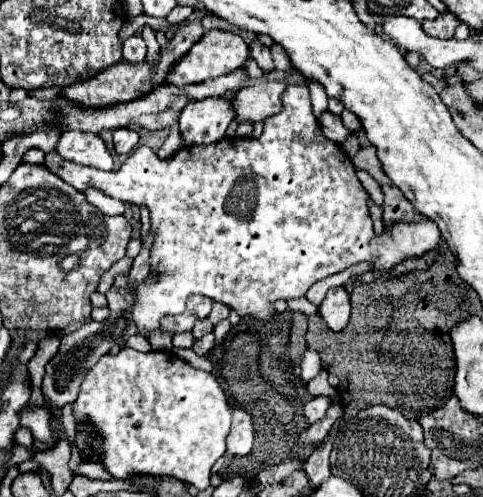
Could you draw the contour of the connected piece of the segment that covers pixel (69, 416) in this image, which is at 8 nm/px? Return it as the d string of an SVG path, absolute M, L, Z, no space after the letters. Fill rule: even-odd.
M72 403L66 404L62 409L61 417L63 432L66 436L63 439L68 441L68 443L74 443L76 435L76 421L74 417L74 412L72 411Z

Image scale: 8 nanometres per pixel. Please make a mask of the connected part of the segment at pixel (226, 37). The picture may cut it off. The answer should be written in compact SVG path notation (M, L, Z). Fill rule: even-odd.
M208 31L180 61L176 61L176 65L172 67L172 73L168 73L164 83L174 85L174 87L184 87L184 85L216 79L220 75L228 75L228 73L234 73L236 69L240 69L244 65L244 61L248 59L248 55L250 55L248 45L244 43L244 39L240 35L226 33L226 31Z

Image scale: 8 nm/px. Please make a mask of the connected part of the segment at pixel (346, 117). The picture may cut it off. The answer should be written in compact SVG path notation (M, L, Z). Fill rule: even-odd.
M344 109L344 111L342 111L340 119L342 119L344 127L348 127L348 129L350 129L350 131L354 131L354 133L356 133L356 131L360 131L360 127L362 127L362 125L360 125L360 119L358 119L352 111L348 111L348 109Z

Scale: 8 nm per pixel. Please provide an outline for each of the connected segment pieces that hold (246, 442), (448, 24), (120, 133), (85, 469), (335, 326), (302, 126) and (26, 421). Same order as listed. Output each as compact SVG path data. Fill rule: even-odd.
M234 409L232 411L232 429L226 437L226 451L232 455L248 455L254 443L254 427L252 427L252 417L242 411Z
M446 13L446 15L438 15L434 21L424 21L424 31L432 37L440 37L440 39L452 39L454 37L454 31L458 27L460 19L454 17L452 13Z
M116 129L114 131L114 151L116 153L130 153L138 145L138 133L130 129Z
M84 461L82 465L78 465L72 475L80 475L80 477L88 477L88 479L106 479L110 481L110 477L104 473L104 469L100 467L100 463L90 463L90 461Z
M332 287L320 303L320 317L334 333L342 331L350 319L350 301L344 287Z
M288 85L288 89L284 91L282 101L284 101L282 113L278 113L274 117L268 117L264 121L264 133L260 135L260 139L222 139L216 145L192 145L192 147L186 145L186 147L182 147L168 161L158 159L156 153L152 153L152 149L148 149L148 147L138 147L126 159L126 163L120 167L120 171L100 171L100 169L92 169L92 167L86 167L86 165L76 165L74 161L66 161L58 153L46 153L44 155L44 163L42 165L46 169L52 169L52 173L56 173L62 181L72 185L74 189L82 191L82 189L88 189L88 185L96 185L96 189L104 189L104 193L108 193L108 197L122 199L122 201L132 201L134 205L146 205L150 209L152 229L156 233L156 239L154 239L154 245L152 245L152 251L150 251L152 271L150 271L148 281L144 281L144 283L140 283L136 287L136 291L134 291L136 301L134 301L134 307L132 307L134 321L136 321L136 325L138 325L142 335L146 335L146 333L150 333L154 329L160 329L160 319L164 315L180 315L184 311L186 299L190 295L204 295L204 297L208 297L214 303L222 303L222 305L234 309L240 317L252 317L252 319L256 319L260 323L270 323L270 319L276 315L274 303L278 299L304 297L306 291L316 281L320 281L324 277L340 273L340 271L344 271L344 269L348 269L348 267L352 267L356 263L362 263L362 261L372 263L374 271L392 271L398 263L402 263L408 257L424 257L428 251L432 251L442 241L442 233L440 233L438 225L432 219L424 219L420 223L392 225L392 227L386 227L382 235L376 235L374 227L372 227L372 219L370 219L368 207L366 207L368 193L360 185L360 181L356 179L356 171L354 171L350 159L342 153L342 149L336 143L332 143L332 141L322 137L322 131L320 131L320 127L316 123L316 117L312 115L312 105L310 105L308 89L302 87L302 85Z
M40 407L40 409L24 409L20 415L20 425L22 427L30 427L34 439L50 443L52 441L52 431L50 431L50 413L48 407Z

